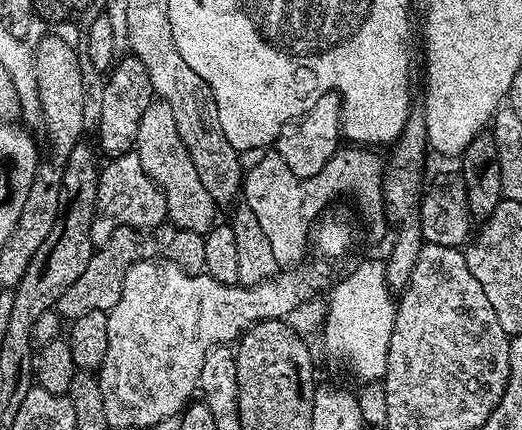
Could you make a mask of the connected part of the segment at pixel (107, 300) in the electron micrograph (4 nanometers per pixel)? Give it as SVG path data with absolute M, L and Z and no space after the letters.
M121 226L116 232L112 232L112 236L108 236L106 243L95 249L92 260L88 260L88 268L84 268L80 280L76 280L76 284L72 284L72 288L68 288L64 296L60 296L56 307L58 314L63 319L73 320L78 318L84 310L109 312L112 308L116 308L116 300L120 300L124 276L128 268L132 268L138 262L168 256L169 261L175 262L182 270L201 271L204 267L203 235L180 229L175 229L173 233L174 238L170 234L150 238L154 236L141 230L134 230L130 226Z

